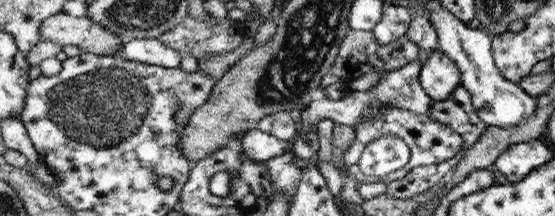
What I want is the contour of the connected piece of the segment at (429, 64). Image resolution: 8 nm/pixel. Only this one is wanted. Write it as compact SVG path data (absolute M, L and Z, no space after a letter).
M439 48L424 56L419 83L423 91L433 100L448 100L461 83L461 70L457 62Z

